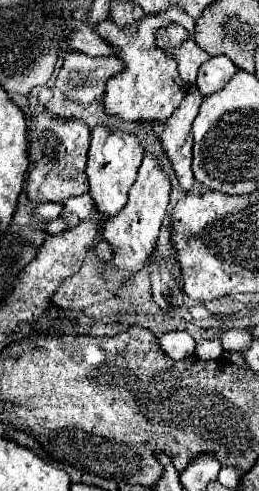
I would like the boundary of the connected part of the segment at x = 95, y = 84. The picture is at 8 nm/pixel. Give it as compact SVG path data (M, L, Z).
M69 52L63 70L57 78L57 88L73 102L93 102L105 94L105 84L111 76L125 70L125 64L115 56L85 56Z

